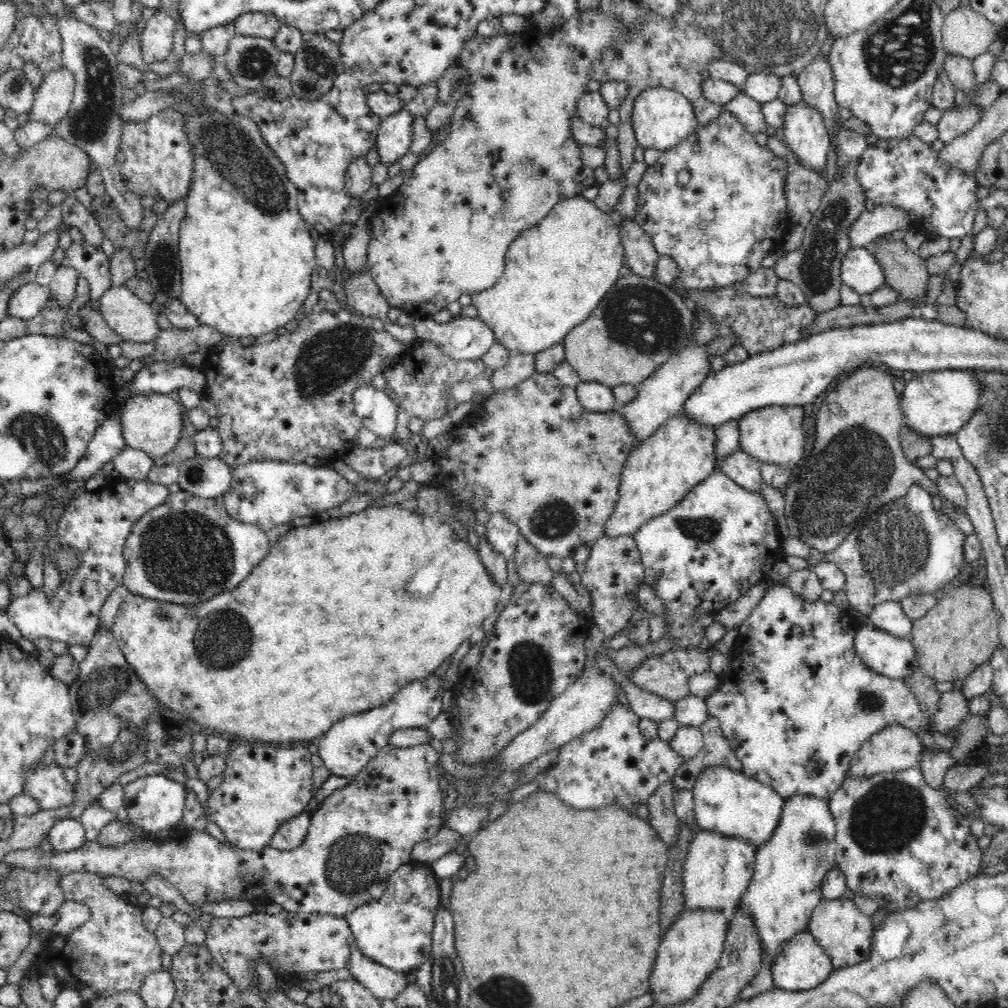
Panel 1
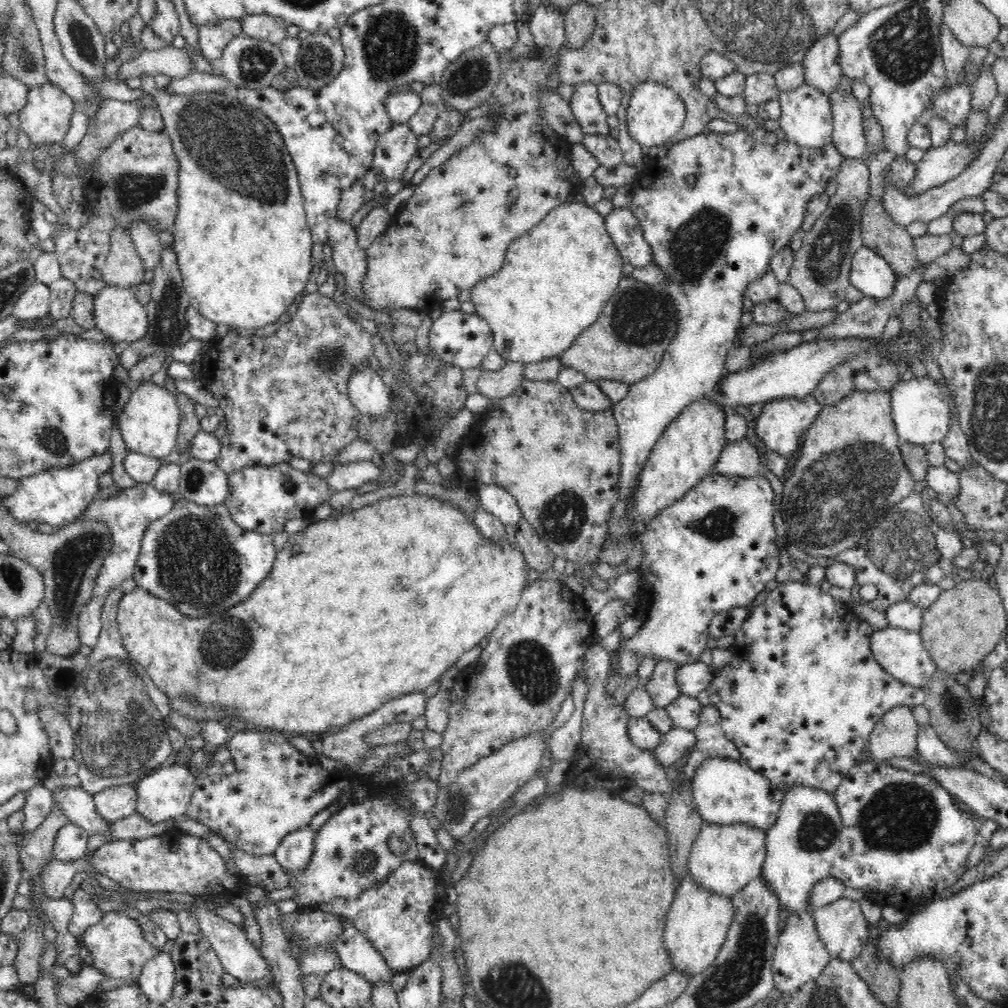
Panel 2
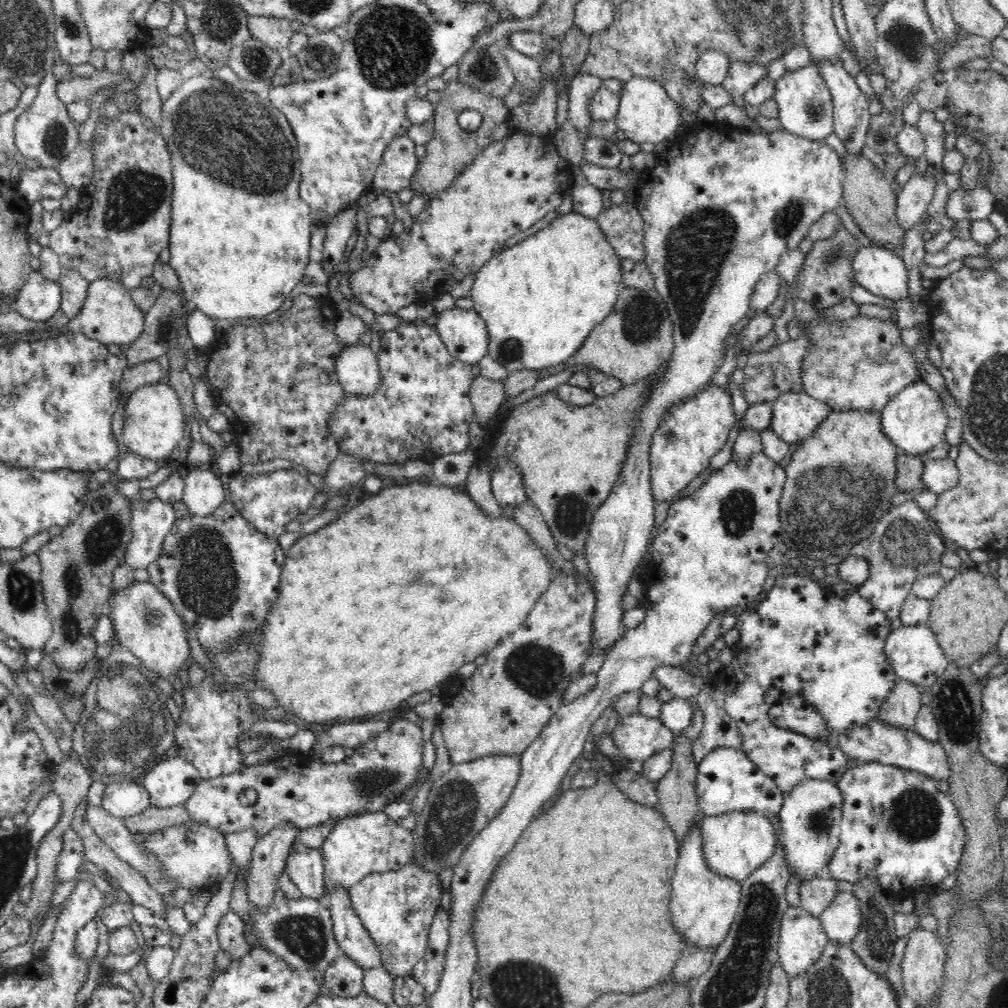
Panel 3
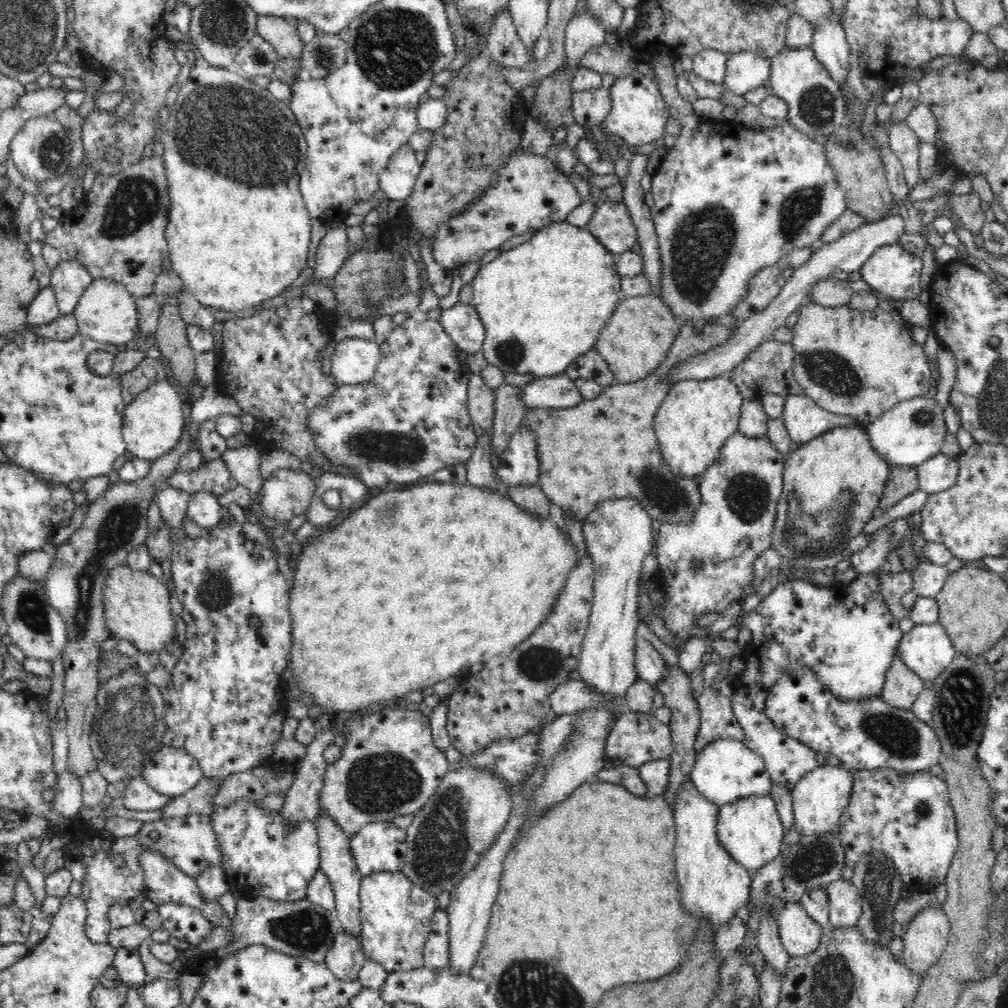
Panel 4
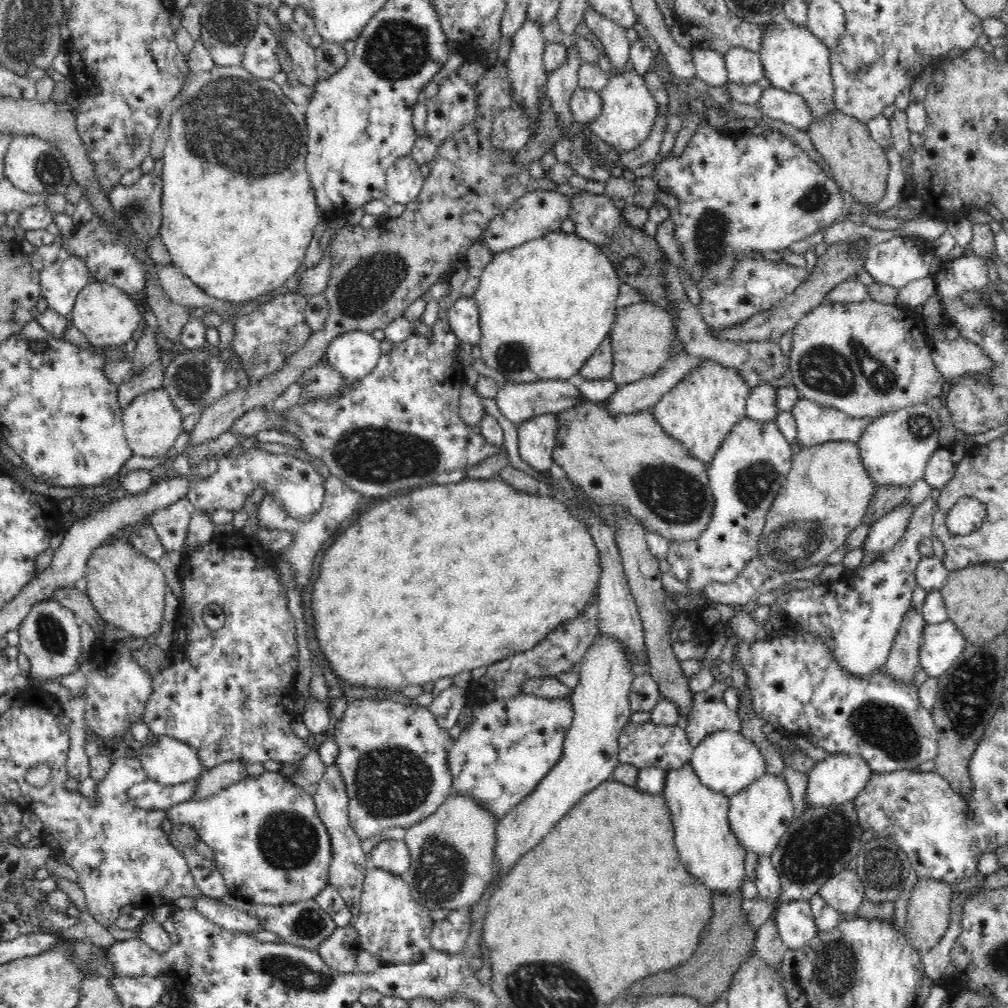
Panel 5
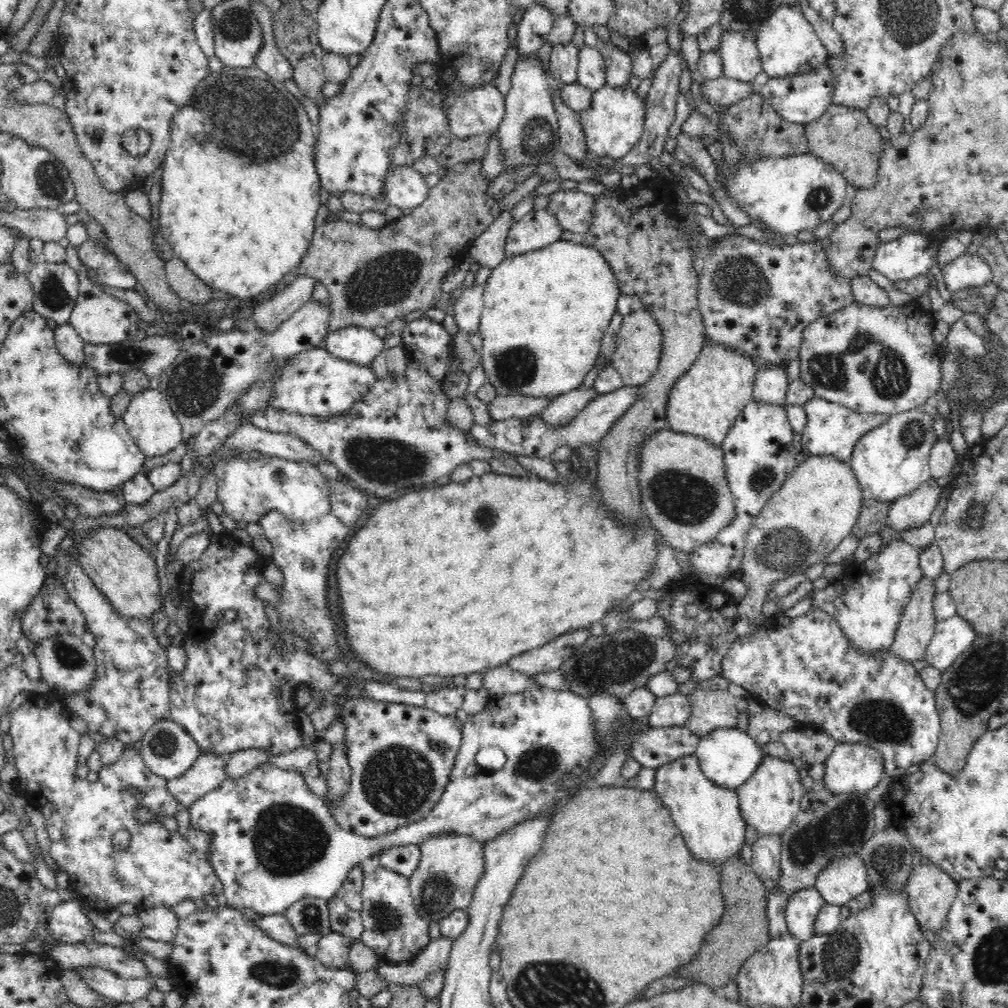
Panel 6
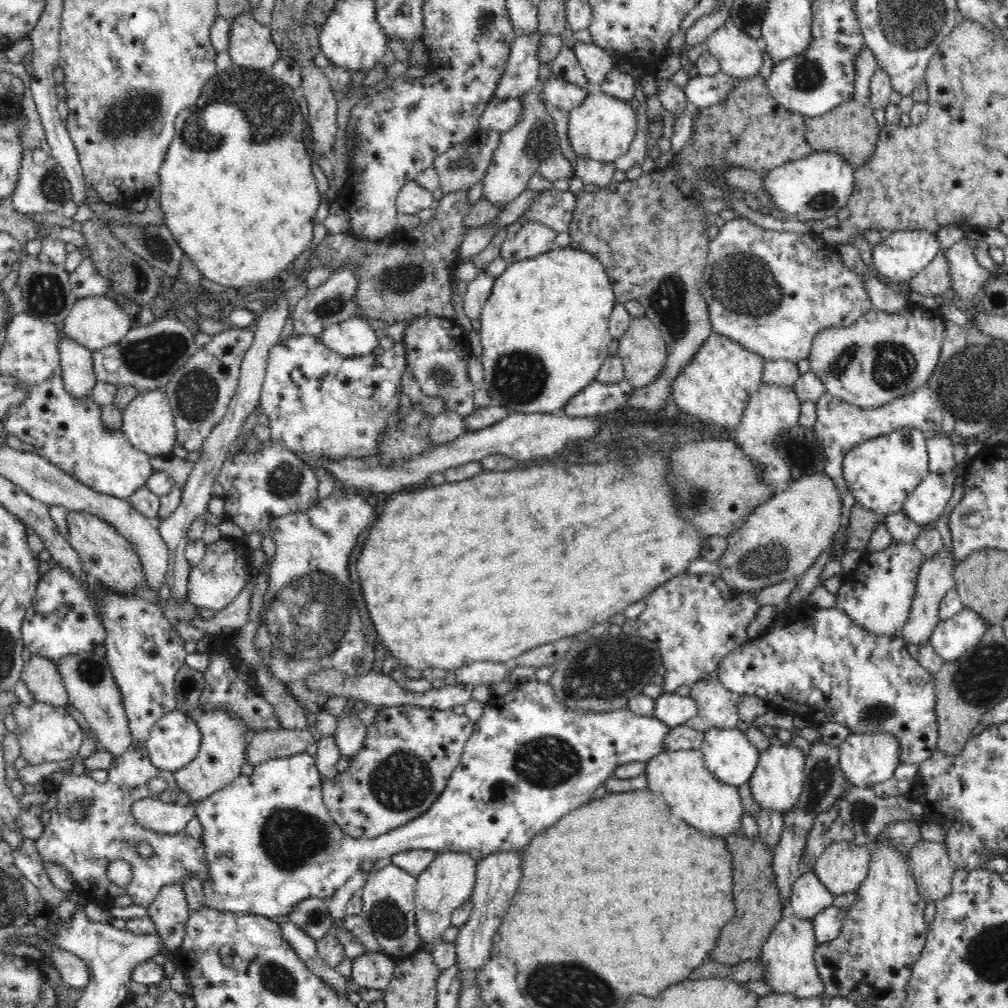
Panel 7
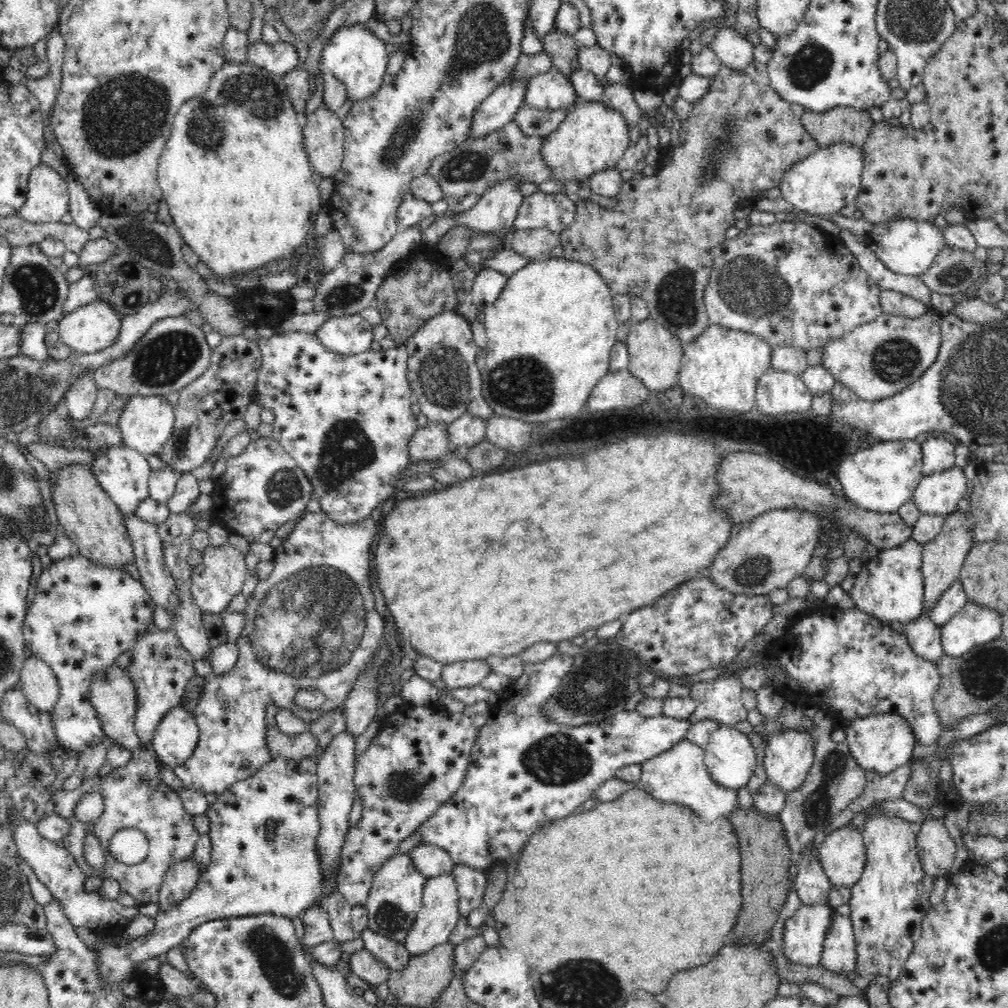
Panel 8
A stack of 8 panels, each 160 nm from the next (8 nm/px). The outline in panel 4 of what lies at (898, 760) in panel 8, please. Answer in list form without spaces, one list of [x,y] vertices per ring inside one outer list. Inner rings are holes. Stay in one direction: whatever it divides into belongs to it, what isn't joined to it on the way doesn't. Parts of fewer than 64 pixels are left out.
[[[827,765],[818,766],[807,772],[793,787],[791,791],[792,808],[794,811],[794,824],[803,836],[820,838],[824,834],[830,834],[832,828],[839,822],[844,810],[850,802],[852,790],[854,790],[853,769]]]

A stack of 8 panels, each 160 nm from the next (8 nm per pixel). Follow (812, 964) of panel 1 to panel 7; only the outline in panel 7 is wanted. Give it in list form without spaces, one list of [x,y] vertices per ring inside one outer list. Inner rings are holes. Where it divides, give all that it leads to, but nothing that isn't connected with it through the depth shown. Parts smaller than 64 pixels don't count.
[[[814,869],[802,872],[793,884],[790,912],[798,918],[811,920],[822,910],[832,906],[833,900],[833,894],[824,886]]]

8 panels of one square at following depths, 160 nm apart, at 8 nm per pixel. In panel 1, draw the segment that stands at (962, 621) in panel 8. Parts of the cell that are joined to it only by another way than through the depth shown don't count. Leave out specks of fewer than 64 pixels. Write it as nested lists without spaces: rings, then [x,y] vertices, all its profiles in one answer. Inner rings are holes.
[[[860,625],[854,638],[858,657],[878,674],[903,679],[919,669],[911,637],[898,638],[884,630]]]

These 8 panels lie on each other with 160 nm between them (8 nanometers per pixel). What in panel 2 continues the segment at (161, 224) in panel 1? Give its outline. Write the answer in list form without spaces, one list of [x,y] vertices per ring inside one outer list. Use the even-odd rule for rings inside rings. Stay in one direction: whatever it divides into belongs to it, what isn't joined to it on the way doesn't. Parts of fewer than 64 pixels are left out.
[[[166,244],[161,250],[161,261],[155,266],[154,278],[151,282],[151,302],[145,305],[148,317],[148,330],[142,340],[130,342],[123,347],[120,364],[130,370],[142,357],[162,353],[168,354],[173,348],[186,344],[192,338],[187,329],[186,310],[191,305],[189,294],[183,285],[183,276],[177,263],[176,251],[173,244]],[[134,352],[141,352],[136,354]]]

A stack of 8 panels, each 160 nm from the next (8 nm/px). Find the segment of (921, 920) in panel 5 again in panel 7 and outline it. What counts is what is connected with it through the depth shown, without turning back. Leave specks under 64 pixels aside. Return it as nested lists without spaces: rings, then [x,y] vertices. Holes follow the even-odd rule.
[[[918,842],[908,856],[917,889],[926,902],[946,898],[952,888],[955,867],[943,842]]]

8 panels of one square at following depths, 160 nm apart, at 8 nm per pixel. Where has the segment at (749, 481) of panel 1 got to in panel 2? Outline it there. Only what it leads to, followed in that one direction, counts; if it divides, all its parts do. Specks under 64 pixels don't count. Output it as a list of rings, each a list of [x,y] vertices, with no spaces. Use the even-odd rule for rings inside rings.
[[[745,437],[724,447],[711,472],[754,478],[759,474],[758,465],[760,463],[760,454],[757,453],[757,448],[746,441]]]

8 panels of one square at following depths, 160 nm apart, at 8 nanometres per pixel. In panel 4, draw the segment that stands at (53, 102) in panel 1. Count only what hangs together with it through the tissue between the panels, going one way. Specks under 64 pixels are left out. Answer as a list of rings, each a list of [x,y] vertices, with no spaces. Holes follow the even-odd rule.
[[[54,114],[31,118],[14,135],[9,152],[12,161],[25,179],[32,179],[36,184],[60,178],[69,170],[70,166],[70,140],[64,126],[56,120]]]

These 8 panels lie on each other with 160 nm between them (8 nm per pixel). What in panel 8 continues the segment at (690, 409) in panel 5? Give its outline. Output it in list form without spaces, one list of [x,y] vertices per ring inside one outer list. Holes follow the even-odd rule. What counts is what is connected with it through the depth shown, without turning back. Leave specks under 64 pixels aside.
[[[709,324],[708,328],[684,349],[677,385],[686,394],[701,398],[707,406],[716,410],[745,413],[755,407],[757,384],[762,374],[771,368],[771,354],[771,346],[756,334]]]

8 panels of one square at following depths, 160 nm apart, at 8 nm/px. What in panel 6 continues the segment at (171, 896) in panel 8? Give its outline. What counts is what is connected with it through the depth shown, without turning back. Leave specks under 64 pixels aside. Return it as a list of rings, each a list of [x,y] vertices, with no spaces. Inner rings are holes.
[[[158,906],[152,909],[140,909],[137,911],[140,922],[142,923],[141,931],[138,934],[127,932],[120,928],[118,923],[113,925],[113,931],[122,938],[128,938],[132,941],[136,939],[151,938],[160,942],[174,941],[178,930],[178,917],[170,906]]]

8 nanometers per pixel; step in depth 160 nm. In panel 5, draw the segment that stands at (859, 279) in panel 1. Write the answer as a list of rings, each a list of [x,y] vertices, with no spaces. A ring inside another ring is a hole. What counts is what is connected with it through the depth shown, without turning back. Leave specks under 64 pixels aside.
[[[894,234],[884,242],[874,242],[870,245],[864,268],[874,278],[874,283],[885,284],[892,288],[902,288],[910,284],[912,280],[932,276],[930,274],[930,262],[932,262],[934,252],[933,241],[928,241],[920,236],[899,237],[898,234]]]

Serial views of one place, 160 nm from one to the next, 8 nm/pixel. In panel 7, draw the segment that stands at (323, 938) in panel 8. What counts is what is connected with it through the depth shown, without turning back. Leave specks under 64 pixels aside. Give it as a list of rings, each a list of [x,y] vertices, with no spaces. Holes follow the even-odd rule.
[[[304,898],[296,903],[294,910],[287,916],[314,940],[324,938],[330,934],[332,926],[328,907],[324,902],[323,898]]]

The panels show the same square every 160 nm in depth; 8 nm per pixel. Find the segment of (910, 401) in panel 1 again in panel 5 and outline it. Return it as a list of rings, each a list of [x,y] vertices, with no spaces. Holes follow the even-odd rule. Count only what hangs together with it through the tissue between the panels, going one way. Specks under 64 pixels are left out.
[[[927,404],[908,406],[873,419],[860,436],[858,447],[874,486],[910,488],[916,480],[922,479],[930,457],[942,447],[938,443],[940,428],[942,422],[938,411]]]

